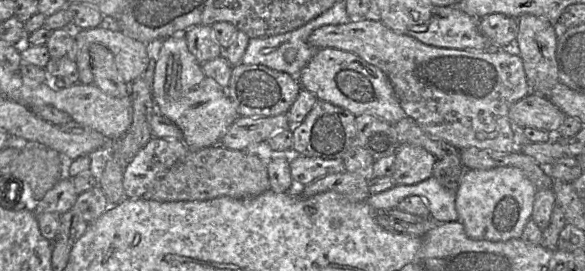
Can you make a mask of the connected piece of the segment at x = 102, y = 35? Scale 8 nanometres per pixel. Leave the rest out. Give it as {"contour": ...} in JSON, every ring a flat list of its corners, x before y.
{"contour":[[101,25,85,29,74,29,74,39,76,42,76,64,78,67,79,82,82,84,94,84,90,48,91,45,95,43,104,45,113,53,118,72,124,82,129,85,142,77,148,67,150,57,147,44,132,38,121,31,114,31]]}

